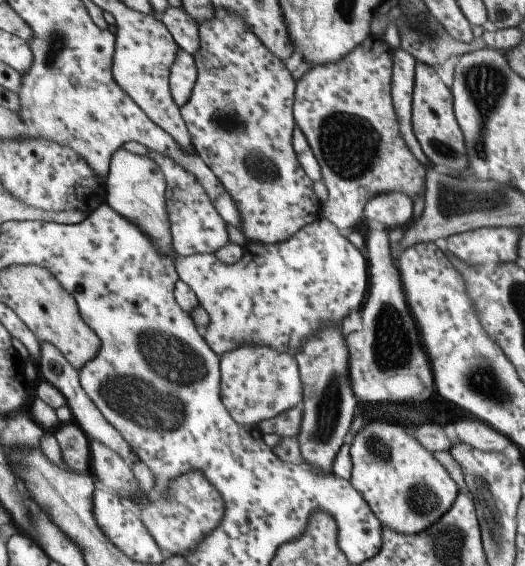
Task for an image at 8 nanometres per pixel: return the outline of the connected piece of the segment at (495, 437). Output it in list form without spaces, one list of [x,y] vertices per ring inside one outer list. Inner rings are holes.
[[[461,419],[446,425],[447,434],[453,442],[460,442],[469,448],[477,449],[484,453],[499,453],[509,445],[509,441],[503,438],[499,432],[473,419]]]

